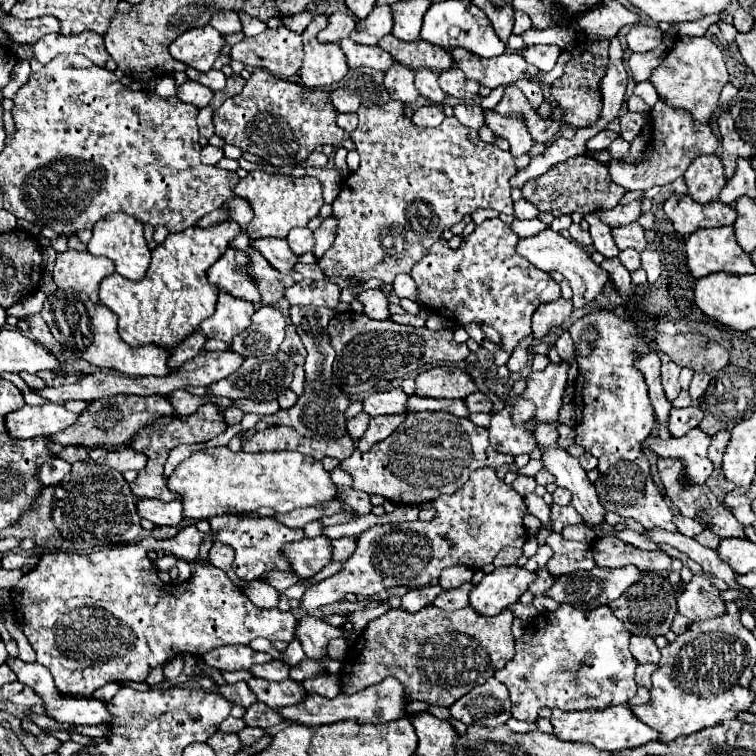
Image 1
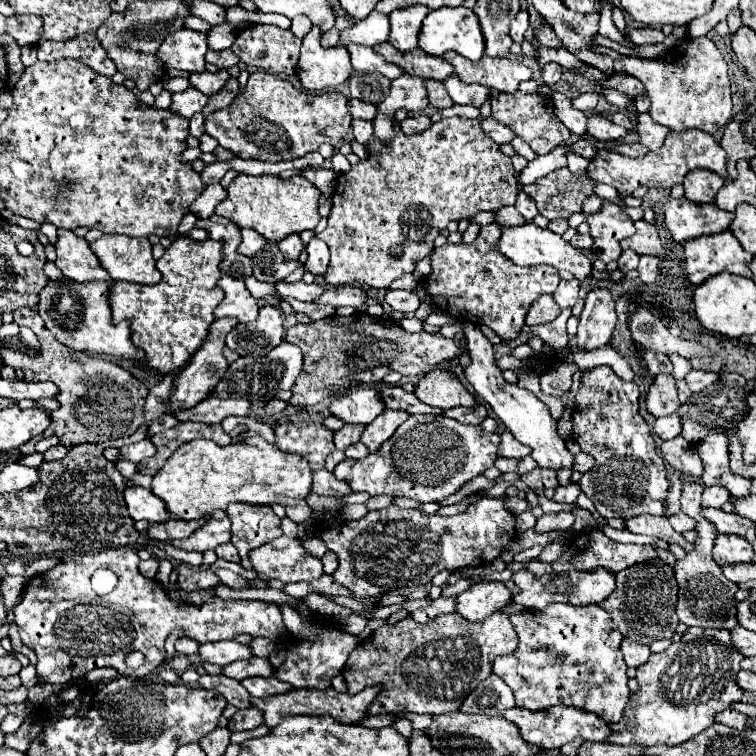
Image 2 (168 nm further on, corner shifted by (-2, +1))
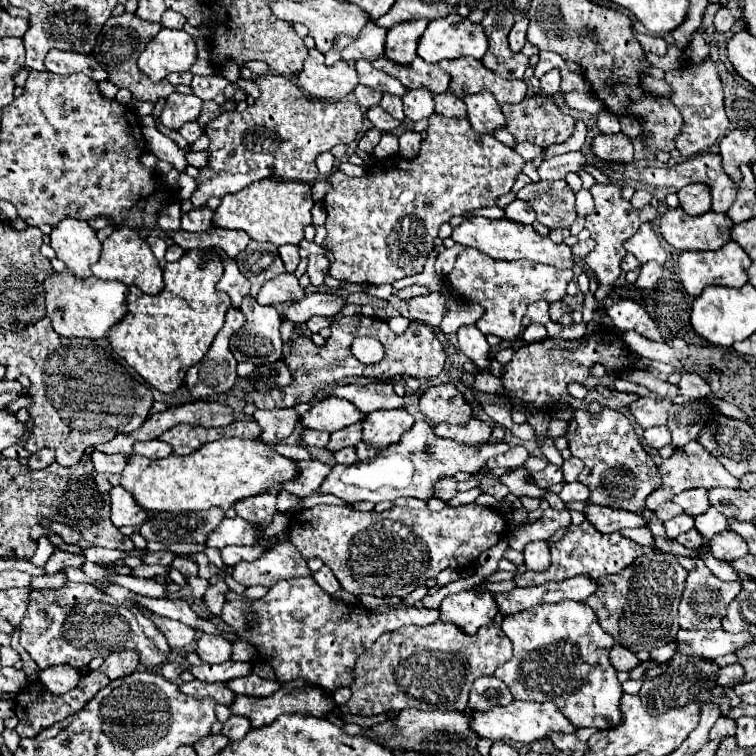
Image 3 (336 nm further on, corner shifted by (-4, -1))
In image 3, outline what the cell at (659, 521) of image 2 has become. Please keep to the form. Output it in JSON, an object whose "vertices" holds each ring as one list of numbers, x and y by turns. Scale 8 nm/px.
{"vertices":[[588,502,582,512,584,512,584,518,592,526,596,526,596,530,602,534,612,534,612,532,618,532,620,528,646,526,646,518,640,514,628,514,626,510,616,510,610,506,598,506,592,502]]}

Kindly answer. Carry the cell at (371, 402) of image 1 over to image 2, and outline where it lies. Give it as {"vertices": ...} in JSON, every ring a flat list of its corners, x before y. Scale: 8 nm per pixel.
{"vertices":[[364,388,356,392,346,392,340,398,334,398,330,404,334,416,342,418,346,424,370,424,380,412,386,410,382,394,374,388]]}

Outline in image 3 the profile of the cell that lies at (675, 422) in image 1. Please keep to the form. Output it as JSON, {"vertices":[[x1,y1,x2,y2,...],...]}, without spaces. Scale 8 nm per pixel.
{"vertices":[[666,426,648,428,648,430,644,430,642,438,644,438,644,444,648,444,650,448,656,448,656,450,660,450,666,444,670,444,670,434,668,434]]}

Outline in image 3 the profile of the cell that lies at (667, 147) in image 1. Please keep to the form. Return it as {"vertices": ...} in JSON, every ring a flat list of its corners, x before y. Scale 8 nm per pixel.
{"vertices":[[712,152,698,154,670,168,644,168,640,172,640,178,654,186,674,186,674,188,682,188,692,182,702,182,710,186,712,212,720,214,728,212,728,208,736,200,738,190,732,178,728,178,728,174,724,172,720,156]]}

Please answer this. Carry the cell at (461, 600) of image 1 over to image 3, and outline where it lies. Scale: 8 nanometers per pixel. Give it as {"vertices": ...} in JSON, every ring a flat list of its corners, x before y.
{"vertices":[[312,576,280,580,260,600,244,602,236,598,228,600,222,608,222,620,238,634,238,638,258,650,258,654,272,666,280,684,304,678,328,692,352,686,356,658,368,650,378,636,408,624,428,626,434,624,438,616,438,610,418,610,406,604,386,614,376,614,360,604,344,604,330,594,324,594]]}

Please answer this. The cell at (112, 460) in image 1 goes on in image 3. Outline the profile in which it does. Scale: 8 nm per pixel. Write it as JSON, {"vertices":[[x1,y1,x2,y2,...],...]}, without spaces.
{"vertices":[[150,440,150,442,136,442,134,446,134,452,136,454,142,454,142,456,148,456,148,458,166,458,172,454,172,446,162,442,162,440]]}

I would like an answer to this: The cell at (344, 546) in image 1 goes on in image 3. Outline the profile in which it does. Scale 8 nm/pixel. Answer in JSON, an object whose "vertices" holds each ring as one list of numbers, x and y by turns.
{"vertices":[[322,566,322,568,320,568,318,572,314,572,312,576,314,576,314,580,318,582,318,586,320,586,324,592,334,594,334,592,338,592,338,590,340,590,340,584,338,584,336,576,334,576,334,574,332,574,332,570,328,570,326,566]]}

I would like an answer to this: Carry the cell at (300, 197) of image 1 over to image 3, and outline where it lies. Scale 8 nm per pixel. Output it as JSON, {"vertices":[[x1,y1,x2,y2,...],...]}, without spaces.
{"vertices":[[266,178,266,180,260,180,256,184,246,186,240,192,222,196,220,206,214,210,212,224,218,226,218,228,226,228,226,230,244,230,256,242,272,242,274,246,298,244,304,238,304,228,308,224,312,224,312,214,310,214,312,206,314,206,314,200,312,200,312,194,310,194,310,184,280,182,278,178]]}

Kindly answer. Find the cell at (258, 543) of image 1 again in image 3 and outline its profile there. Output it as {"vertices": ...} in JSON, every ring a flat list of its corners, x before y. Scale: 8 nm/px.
{"vertices":[[272,486,270,490,250,496,250,498,242,498,234,504,234,510,240,518,256,524,256,526,268,526,276,514,276,496,278,496,280,488]]}

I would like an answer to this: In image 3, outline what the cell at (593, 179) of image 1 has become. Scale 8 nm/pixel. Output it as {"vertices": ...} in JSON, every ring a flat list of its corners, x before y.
{"vertices":[[540,180,536,184,524,186,516,198,526,200,534,212,536,220,546,228,570,228,576,220,574,212,574,192,568,188,566,180]]}

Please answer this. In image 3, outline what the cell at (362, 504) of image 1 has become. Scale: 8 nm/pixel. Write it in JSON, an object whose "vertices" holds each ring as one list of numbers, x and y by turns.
{"vertices":[[302,460,302,462,296,462,296,466,298,466,298,476,284,482,282,488,298,498,314,494,316,488,324,482,324,478,330,472,330,466,318,460]]}

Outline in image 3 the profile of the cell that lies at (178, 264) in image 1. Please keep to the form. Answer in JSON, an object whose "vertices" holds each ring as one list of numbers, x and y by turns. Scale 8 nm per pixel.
{"vertices":[[190,250,178,262,166,264,166,268,164,268,166,286,160,294,148,296,148,294,140,292,138,288,130,288,130,294,126,298,128,312,116,326,110,328,108,342,110,342,112,350,120,358,124,358,128,362,128,366,132,366,156,390,160,390,164,394,176,392,184,384,188,368,198,364,204,358,214,336,220,332,220,328,224,324,224,314,230,306,228,294,216,290,220,274,222,274,220,258,216,254,212,254,212,250]]}

